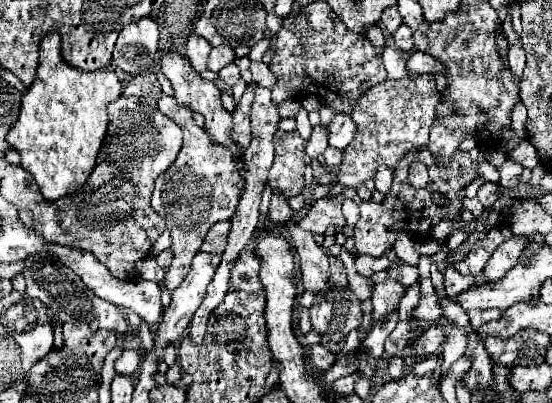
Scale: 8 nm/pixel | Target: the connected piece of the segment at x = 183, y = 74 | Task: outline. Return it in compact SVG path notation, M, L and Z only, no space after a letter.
M163 51L163 55L161 55L161 73L171 81L171 87L173 87L173 91L175 91L177 101L179 101L181 105L189 105L191 111L201 113L201 115L205 117L205 129L211 133L213 141L225 145L235 157L241 157L241 155L243 155L243 149L237 147L237 145L231 141L231 137L229 137L229 131L231 131L231 127L233 127L233 123L231 123L231 113L223 109L223 105L221 105L221 91L217 89L217 85L215 85L213 81L203 79L203 77L191 67L191 63L189 63L181 53L177 53L177 51Z

